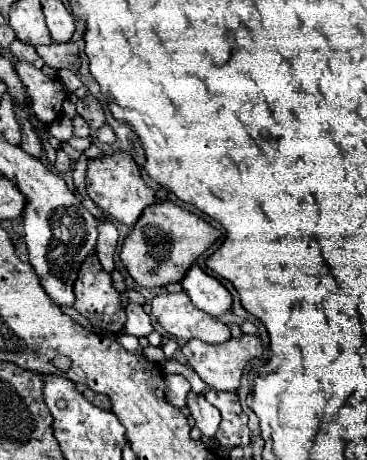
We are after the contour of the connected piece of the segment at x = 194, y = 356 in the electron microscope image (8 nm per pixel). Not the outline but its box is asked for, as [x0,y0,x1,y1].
[182,334,262,392]

